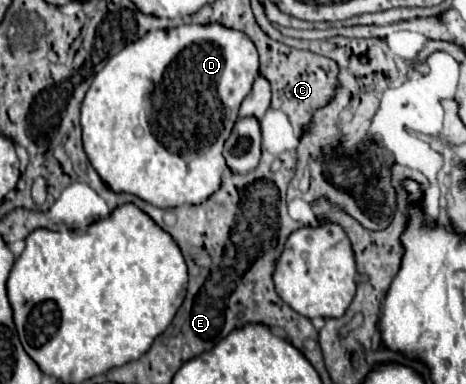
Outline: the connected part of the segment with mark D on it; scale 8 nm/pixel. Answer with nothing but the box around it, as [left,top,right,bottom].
[80,24,258,208]

